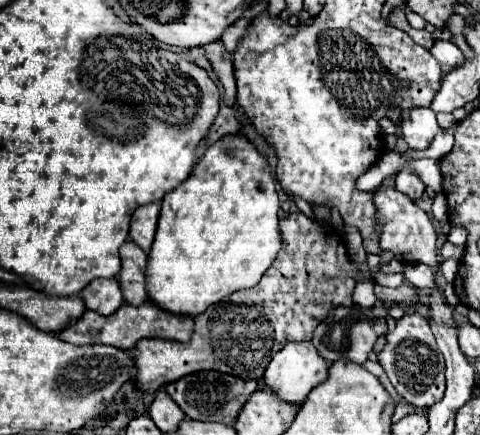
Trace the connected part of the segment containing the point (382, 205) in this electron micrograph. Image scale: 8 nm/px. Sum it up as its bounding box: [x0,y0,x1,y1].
[373,186,437,266]

